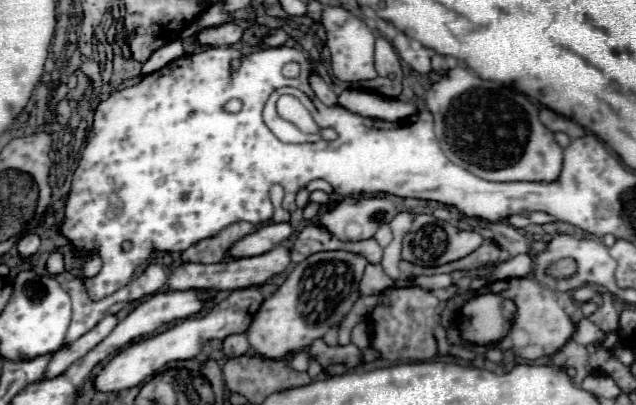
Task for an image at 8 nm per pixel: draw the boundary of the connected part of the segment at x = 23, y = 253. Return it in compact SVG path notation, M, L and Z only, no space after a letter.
M34 233L24 235L24 237L18 241L18 245L16 245L18 255L20 255L22 259L32 257L32 255L38 251L38 247L40 247L40 237L38 237L38 235L34 235Z

